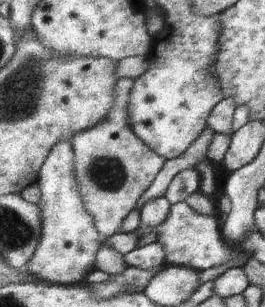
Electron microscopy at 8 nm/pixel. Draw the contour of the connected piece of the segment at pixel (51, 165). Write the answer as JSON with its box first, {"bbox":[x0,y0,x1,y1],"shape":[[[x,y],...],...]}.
{"bbox":[26,140,102,286],"shape":[[[70,140],[58,142],[39,169],[37,185],[41,195],[38,201],[42,231],[40,241],[26,268],[36,279],[47,284],[70,286],[85,283],[88,273],[95,270],[96,255],[102,245],[102,236],[96,230],[92,215],[84,211],[79,185],[75,178],[74,152]]]}

